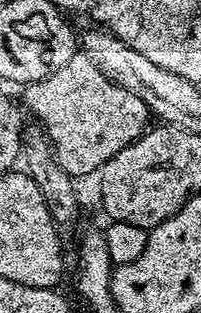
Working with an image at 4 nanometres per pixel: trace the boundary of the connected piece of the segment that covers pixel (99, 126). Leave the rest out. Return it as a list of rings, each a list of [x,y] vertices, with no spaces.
[[[76,52],[72,60],[64,64],[64,68],[56,68],[56,72],[52,72],[44,80],[29,83],[25,90],[26,106],[38,117],[35,118],[37,125],[45,130],[53,142],[54,155],[60,168],[64,168],[64,172],[68,172],[75,180],[81,180],[85,174],[90,174],[93,170],[94,173],[101,171],[108,159],[116,156],[116,152],[120,152],[120,148],[132,144],[141,134],[146,133],[152,118],[150,108],[146,106],[144,100],[140,100],[138,96],[128,92],[127,88],[122,88],[120,84],[104,76],[104,73],[88,60],[88,56],[80,52]]]

